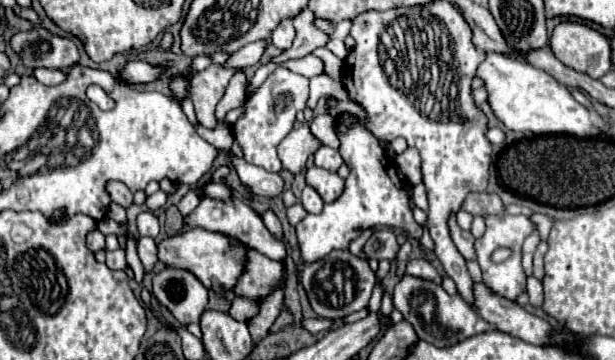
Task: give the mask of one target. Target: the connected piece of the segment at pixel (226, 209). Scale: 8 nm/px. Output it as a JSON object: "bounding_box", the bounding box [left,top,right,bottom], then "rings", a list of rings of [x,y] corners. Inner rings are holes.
{"bounding_box":[181,198,287,260],"rings":[[[203,198],[201,204],[185,218],[185,224],[183,224],[183,230],[181,232],[189,230],[189,228],[195,228],[195,226],[205,228],[205,230],[211,230],[211,232],[223,232],[223,234],[237,236],[241,242],[245,242],[247,246],[255,248],[257,252],[269,256],[271,260],[285,260],[285,256],[287,256],[285,244],[267,230],[267,226],[263,224],[261,216],[255,210],[251,210],[247,204],[243,204],[241,200],[237,200],[237,198],[231,198],[227,202]]]}

